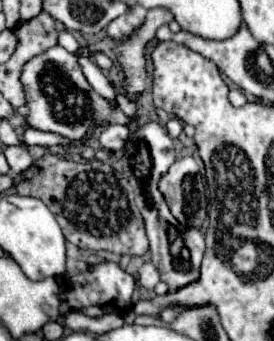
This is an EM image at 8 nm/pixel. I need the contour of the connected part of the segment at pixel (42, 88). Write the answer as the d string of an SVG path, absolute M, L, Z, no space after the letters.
M52 46L44 54L32 58L32 62L24 66L20 80L24 82L28 94L30 114L26 122L30 128L64 134L66 138L76 140L82 138L88 130L100 128L102 124L128 124L128 116L124 116L118 106L110 104L106 98L92 90L78 60L62 46Z

